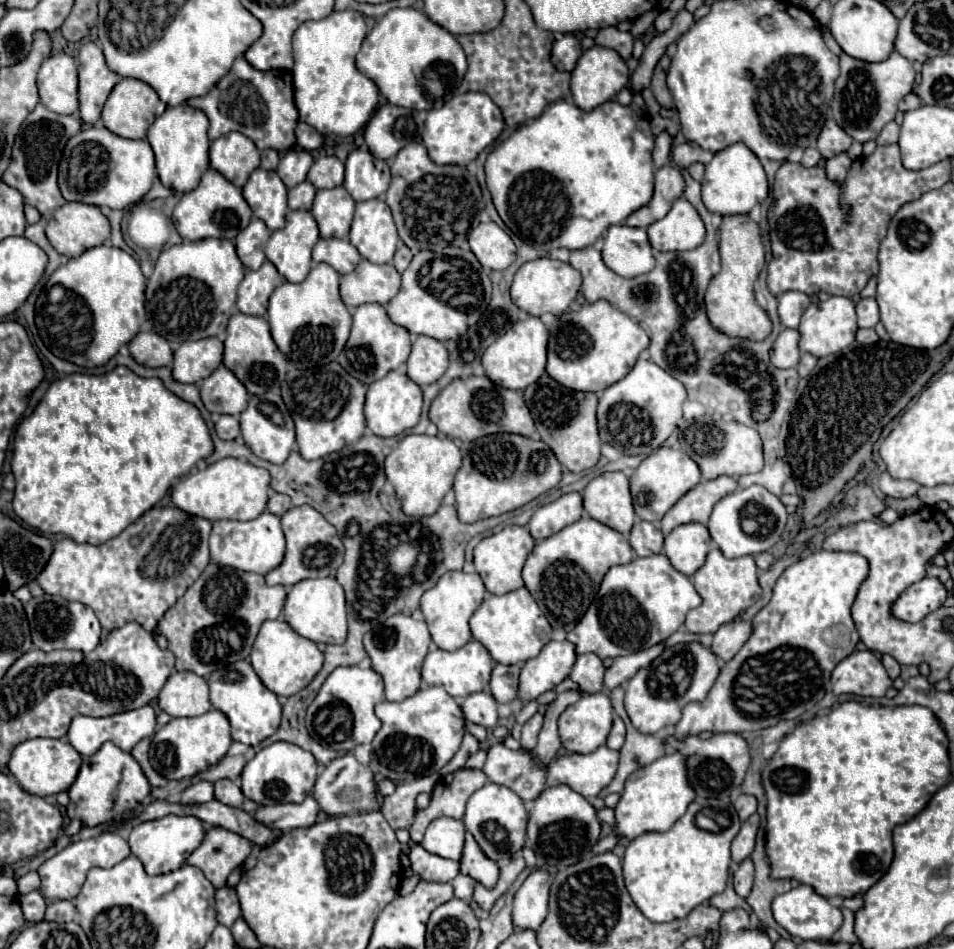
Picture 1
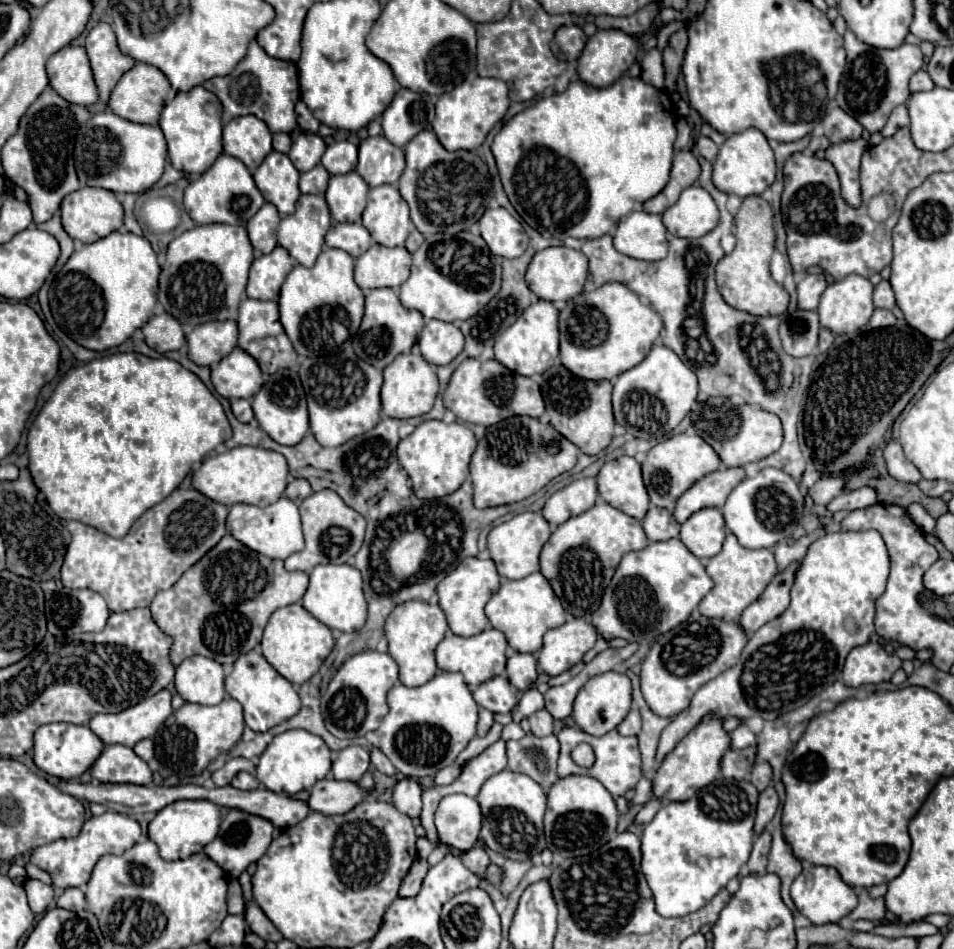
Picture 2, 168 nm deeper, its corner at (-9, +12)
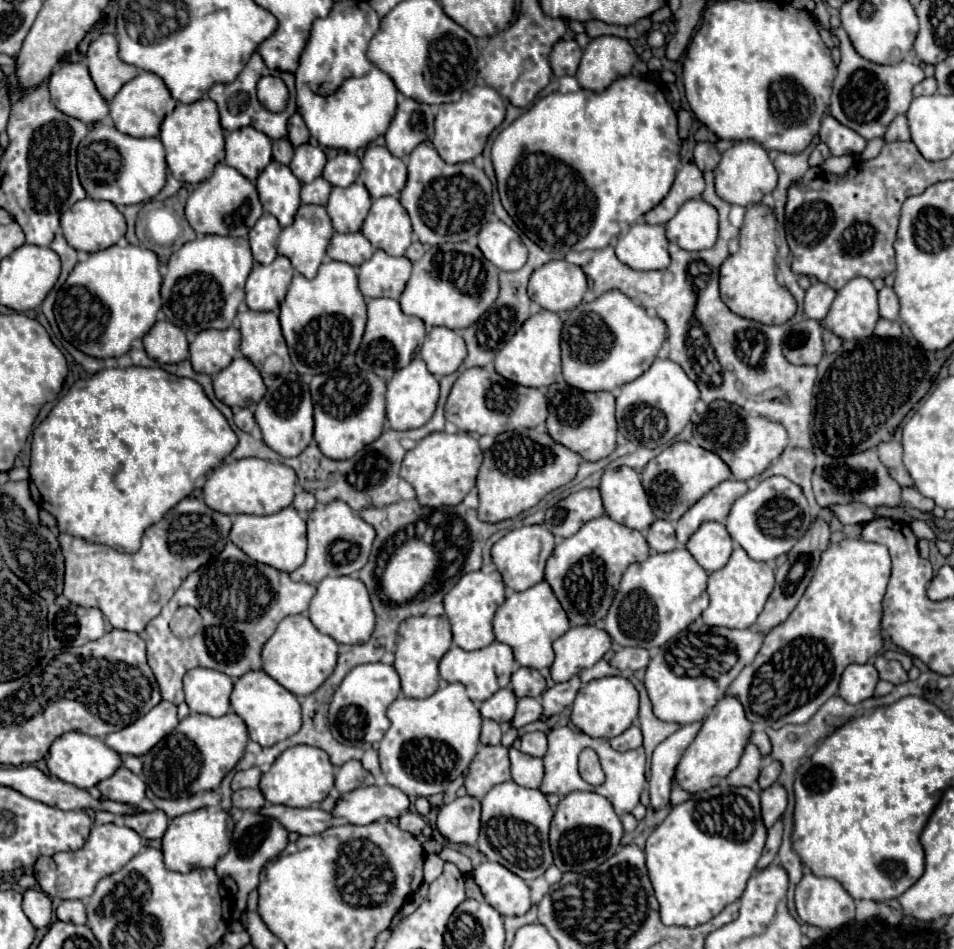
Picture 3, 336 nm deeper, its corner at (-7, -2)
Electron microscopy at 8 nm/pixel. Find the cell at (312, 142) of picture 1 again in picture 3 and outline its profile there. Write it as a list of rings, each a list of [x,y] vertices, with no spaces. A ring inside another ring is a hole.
[[[296,112],[290,116],[288,120],[288,140],[292,142],[292,146],[300,146],[300,144],[306,144],[310,138],[310,132],[302,120],[302,116]]]

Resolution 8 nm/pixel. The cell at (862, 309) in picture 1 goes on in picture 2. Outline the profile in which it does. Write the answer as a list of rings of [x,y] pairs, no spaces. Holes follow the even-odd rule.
[[[882,280],[874,288],[874,306],[876,308],[882,308],[882,310],[892,310],[896,306],[896,300],[894,300],[894,292],[892,292],[890,282]]]

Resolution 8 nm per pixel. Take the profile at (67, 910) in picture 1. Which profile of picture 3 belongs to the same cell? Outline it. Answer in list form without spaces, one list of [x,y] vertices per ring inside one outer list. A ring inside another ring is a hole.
[[[64,900],[56,908],[56,916],[62,922],[72,922],[72,924],[86,924],[86,908],[80,900]]]

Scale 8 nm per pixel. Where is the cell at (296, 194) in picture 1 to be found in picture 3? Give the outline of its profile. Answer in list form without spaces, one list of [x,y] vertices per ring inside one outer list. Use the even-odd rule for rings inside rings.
[[[318,176],[310,184],[302,184],[302,202],[304,204],[320,204],[320,206],[324,206],[328,202],[330,190],[332,190],[332,184],[328,184],[328,180]]]

